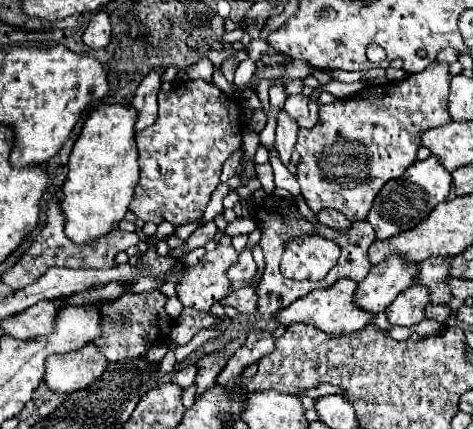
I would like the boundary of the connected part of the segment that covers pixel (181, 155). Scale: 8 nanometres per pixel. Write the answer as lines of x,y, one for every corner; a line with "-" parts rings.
186,80
170,92
162,90
158,94
158,120
144,132
136,132
136,144
140,152
140,182
130,202
130,210
136,214
136,218
156,224
160,224
160,220
168,220
174,226
196,222
210,202
210,194
220,184
222,164
242,144
240,114
242,108
238,102
228,98
220,88
206,80

